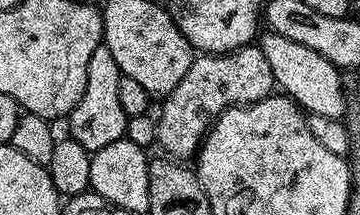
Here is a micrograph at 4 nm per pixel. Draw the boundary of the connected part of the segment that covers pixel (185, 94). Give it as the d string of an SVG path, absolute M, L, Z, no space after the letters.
M252 43L228 53L204 53L196 56L192 60L189 71L185 71L184 77L181 78L181 83L177 83L177 87L173 87L173 91L162 98L163 110L157 113L158 148L163 148L160 150L172 159L194 158L216 117L220 117L232 105L251 105L255 101L270 97L276 89L273 70L265 60L265 51L261 51L258 44Z

